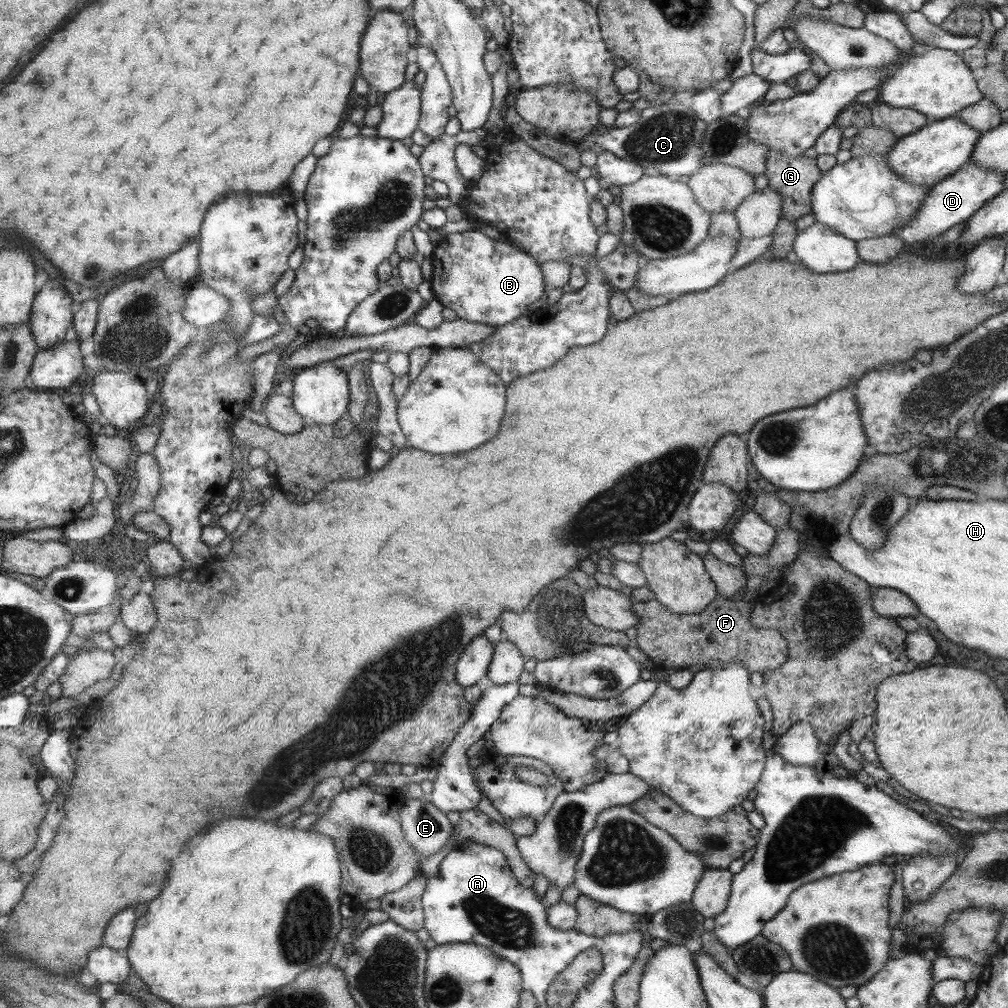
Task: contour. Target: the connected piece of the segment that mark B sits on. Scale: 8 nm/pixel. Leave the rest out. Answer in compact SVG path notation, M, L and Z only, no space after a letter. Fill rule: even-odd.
M471 229L461 233L444 234L430 254L432 275L430 280L434 299L450 308L459 319L498 327L512 323L525 314L528 306L539 298L544 289L544 275L529 256L511 248L509 242L495 242L487 238L487 231Z

